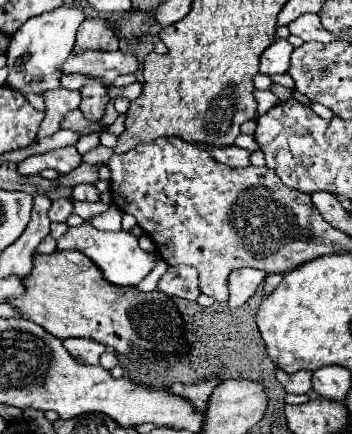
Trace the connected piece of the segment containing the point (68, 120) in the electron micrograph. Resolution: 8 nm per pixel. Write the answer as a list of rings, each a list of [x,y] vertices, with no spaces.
[[[70,110],[70,112],[62,118],[60,128],[68,128],[68,130],[74,130],[74,132],[80,132],[80,134],[92,134],[92,132],[104,130],[102,122],[94,122],[94,124],[88,122],[88,120],[80,114],[80,110]]]

